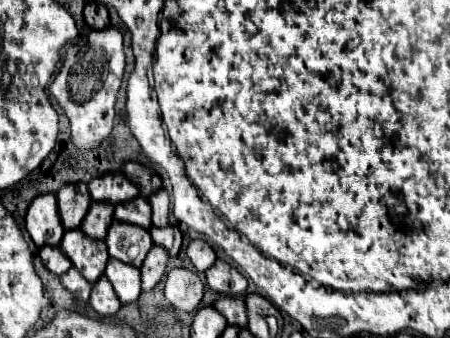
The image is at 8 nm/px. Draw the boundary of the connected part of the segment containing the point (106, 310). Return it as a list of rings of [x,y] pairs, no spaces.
[[[105,275],[97,283],[93,283],[93,291],[91,291],[89,303],[101,317],[111,317],[121,307],[119,299],[115,299],[115,291],[111,291],[111,283],[107,283]]]

